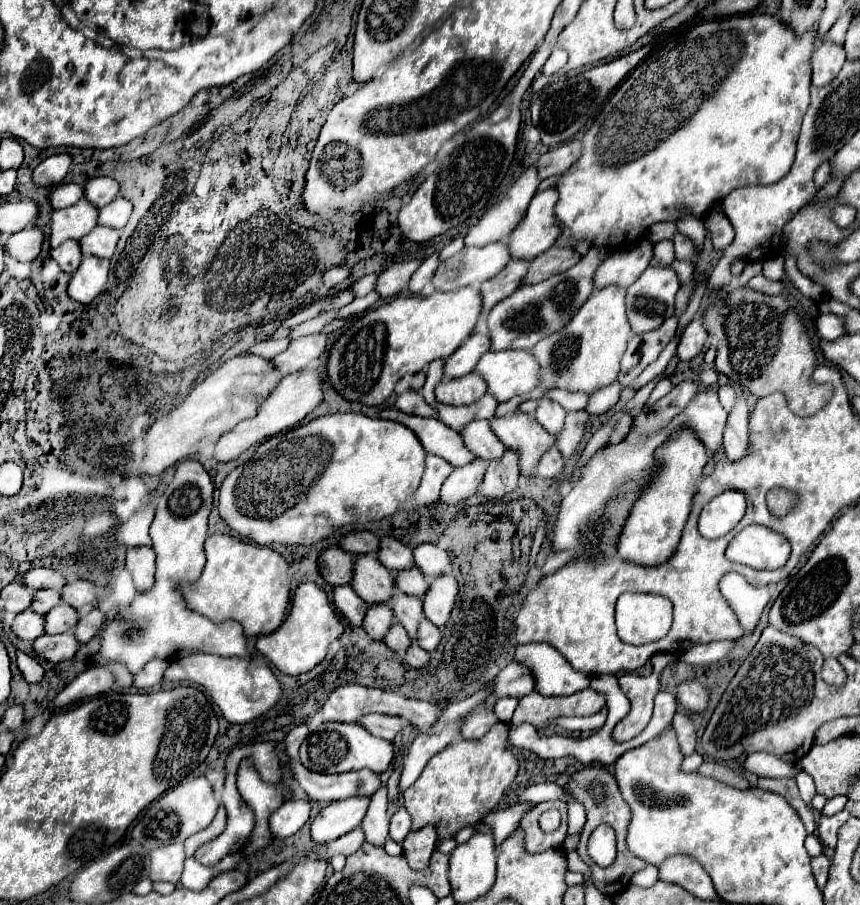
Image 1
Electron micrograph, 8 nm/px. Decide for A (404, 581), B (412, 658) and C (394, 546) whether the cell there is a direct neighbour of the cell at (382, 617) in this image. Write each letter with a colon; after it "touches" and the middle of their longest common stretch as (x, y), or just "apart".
A: apart
B: apart
C: apart

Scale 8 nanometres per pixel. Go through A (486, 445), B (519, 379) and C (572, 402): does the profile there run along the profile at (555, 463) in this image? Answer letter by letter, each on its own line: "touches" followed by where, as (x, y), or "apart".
A: apart
B: apart
C: apart

